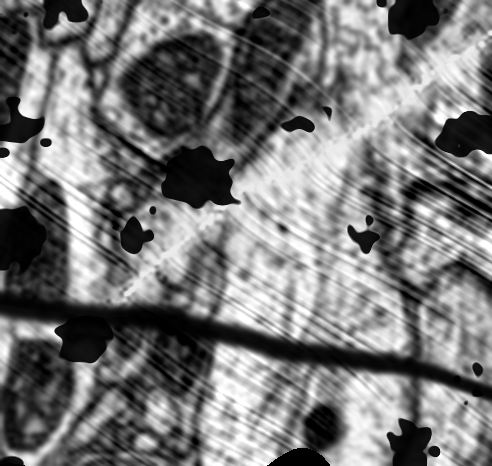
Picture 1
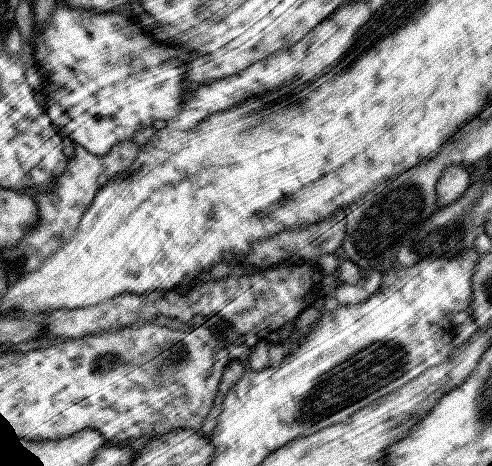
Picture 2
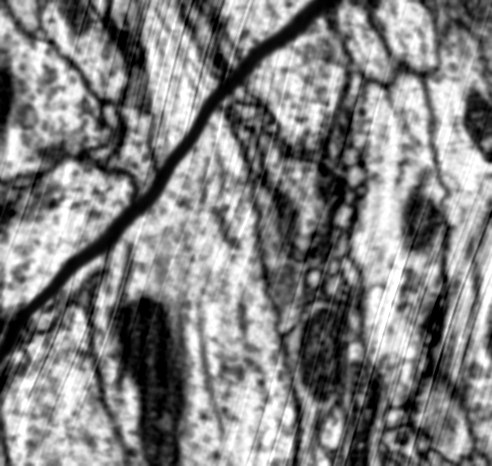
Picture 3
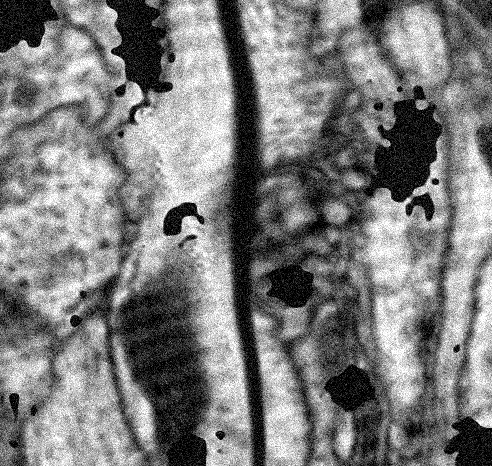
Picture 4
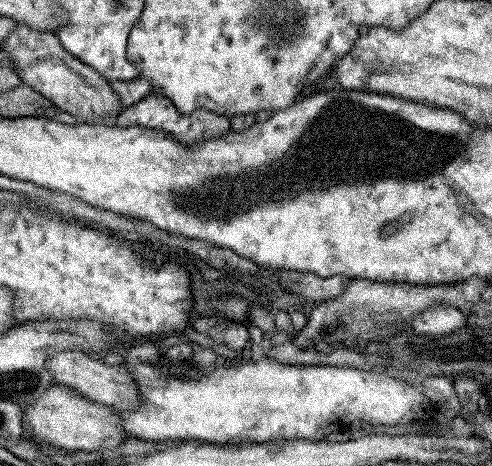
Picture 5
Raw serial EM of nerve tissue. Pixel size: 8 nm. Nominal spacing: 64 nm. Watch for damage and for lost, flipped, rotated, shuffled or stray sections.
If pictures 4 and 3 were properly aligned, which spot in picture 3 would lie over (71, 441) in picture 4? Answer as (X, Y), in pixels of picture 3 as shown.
(50, 426)

